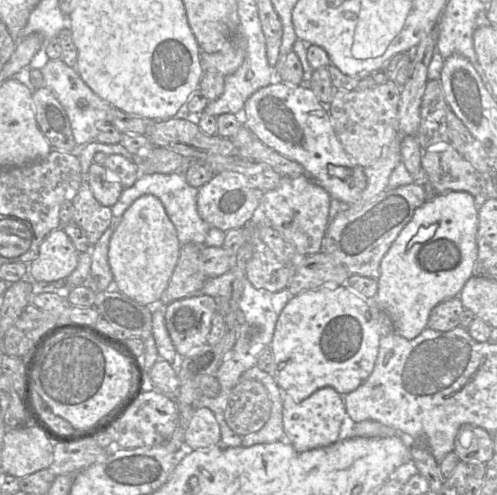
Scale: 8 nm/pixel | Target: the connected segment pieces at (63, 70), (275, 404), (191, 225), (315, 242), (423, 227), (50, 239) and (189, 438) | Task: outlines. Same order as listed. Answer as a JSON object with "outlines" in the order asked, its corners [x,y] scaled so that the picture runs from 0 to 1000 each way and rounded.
{"outlines":[[[[101,119],[80,143],[89,158],[89,172],[103,180],[137,232],[153,291],[161,295],[173,287],[193,285],[193,251],[215,246],[215,230],[227,214],[191,190],[163,160],[157,145],[125,119]]],[[[511,739],[493,749],[483,768],[507,766],[525,772],[535,784],[545,808],[545,832],[533,859],[517,873],[487,881],[487,901],[501,903],[521,895],[559,891],[569,879],[569,810],[567,790],[555,776],[549,760]]],[[[370,349],[282,354],[266,376],[245,384],[237,406],[223,418],[227,436],[245,438],[258,418],[290,392],[306,392],[324,404],[340,442],[352,457],[364,495],[374,491],[410,493],[425,457],[400,434],[396,424],[398,380],[376,370]]],[[[618,354],[569,358],[559,378],[533,386],[525,414],[533,451],[557,465],[594,497],[602,511],[628,515],[646,507],[648,485],[662,453],[664,392]]],[[[934,386],[883,390],[841,418],[765,531],[755,598],[761,618],[785,640],[793,669],[821,687],[857,661],[867,626],[885,610],[922,598],[940,566],[954,556],[962,515],[962,416],[954,398]]],[[[125,459],[103,467],[82,489],[76,517],[56,533],[56,560],[68,572],[131,568],[157,533],[159,509]]],[[[416,822],[394,824],[372,871],[372,895],[388,909],[445,897],[443,861]]]]}

